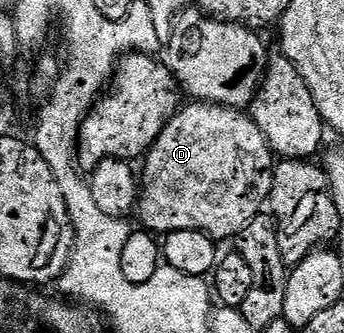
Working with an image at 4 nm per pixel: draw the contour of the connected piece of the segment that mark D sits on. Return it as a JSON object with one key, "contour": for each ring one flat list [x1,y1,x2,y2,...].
{"contour":[[191,102,180,107,161,130,157,142,147,151,141,168,141,191,137,217,144,229,152,234,166,234,177,230,204,232,216,242,238,238,257,218,270,201,276,157,265,134,255,125,246,111,226,108,224,104]]}

